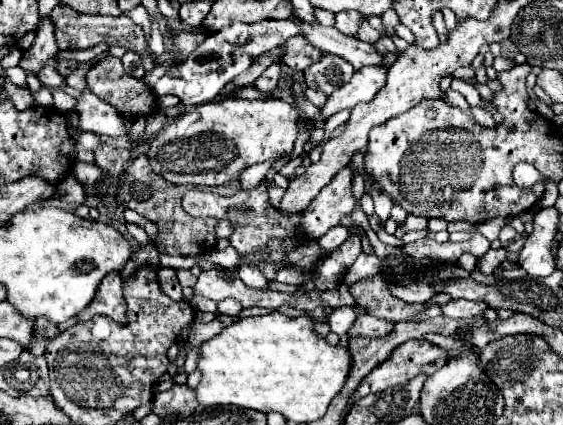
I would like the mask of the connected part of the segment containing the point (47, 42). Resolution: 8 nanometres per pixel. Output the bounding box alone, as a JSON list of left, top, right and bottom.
[19,17,57,73]

